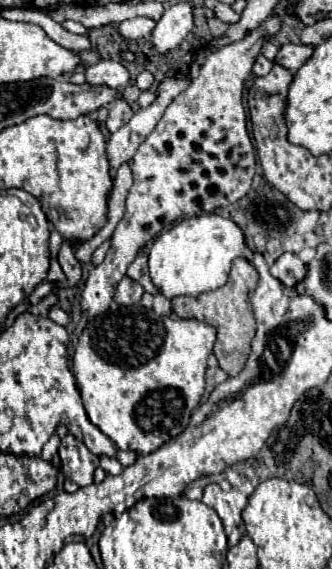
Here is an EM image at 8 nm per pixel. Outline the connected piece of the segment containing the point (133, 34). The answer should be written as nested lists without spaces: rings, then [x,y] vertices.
[[[146,17],[126,19],[126,21],[122,21],[122,23],[116,25],[116,31],[118,31],[124,39],[130,39],[130,41],[150,37],[152,29],[154,29],[154,21],[152,21],[152,19],[146,19]]]

